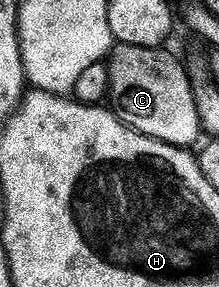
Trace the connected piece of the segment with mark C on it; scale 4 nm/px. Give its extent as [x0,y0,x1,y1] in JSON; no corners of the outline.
[105,44,201,146]

